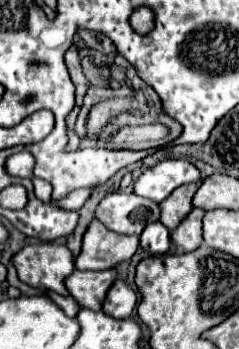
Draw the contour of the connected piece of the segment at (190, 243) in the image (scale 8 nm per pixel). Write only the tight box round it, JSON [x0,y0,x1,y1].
[172,208,204,252]

